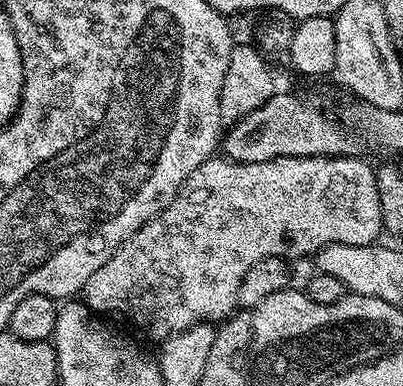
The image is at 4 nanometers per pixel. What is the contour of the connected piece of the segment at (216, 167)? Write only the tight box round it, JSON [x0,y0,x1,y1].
[83,156,385,340]

